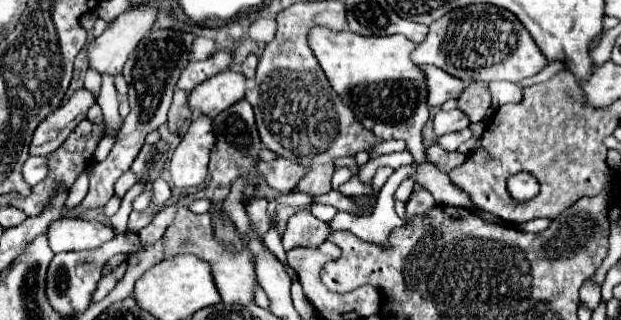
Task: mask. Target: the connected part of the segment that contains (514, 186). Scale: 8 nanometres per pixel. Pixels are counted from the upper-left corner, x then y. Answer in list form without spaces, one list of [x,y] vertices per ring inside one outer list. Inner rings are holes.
[[[518,173],[508,179],[508,193],[517,201],[530,200],[540,190],[540,185],[534,175],[530,174],[528,177],[526,175],[528,173]]]

